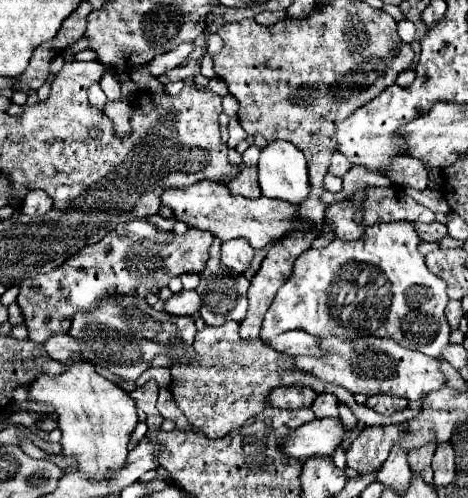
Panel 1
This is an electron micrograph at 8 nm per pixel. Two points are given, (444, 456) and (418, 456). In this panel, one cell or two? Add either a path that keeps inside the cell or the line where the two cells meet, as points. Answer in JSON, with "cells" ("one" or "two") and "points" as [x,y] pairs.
{"cells":"two","points":[[432,483],[434,478],[434,472],[432,469],[432,459],[435,450],[437,449],[438,443]]}

